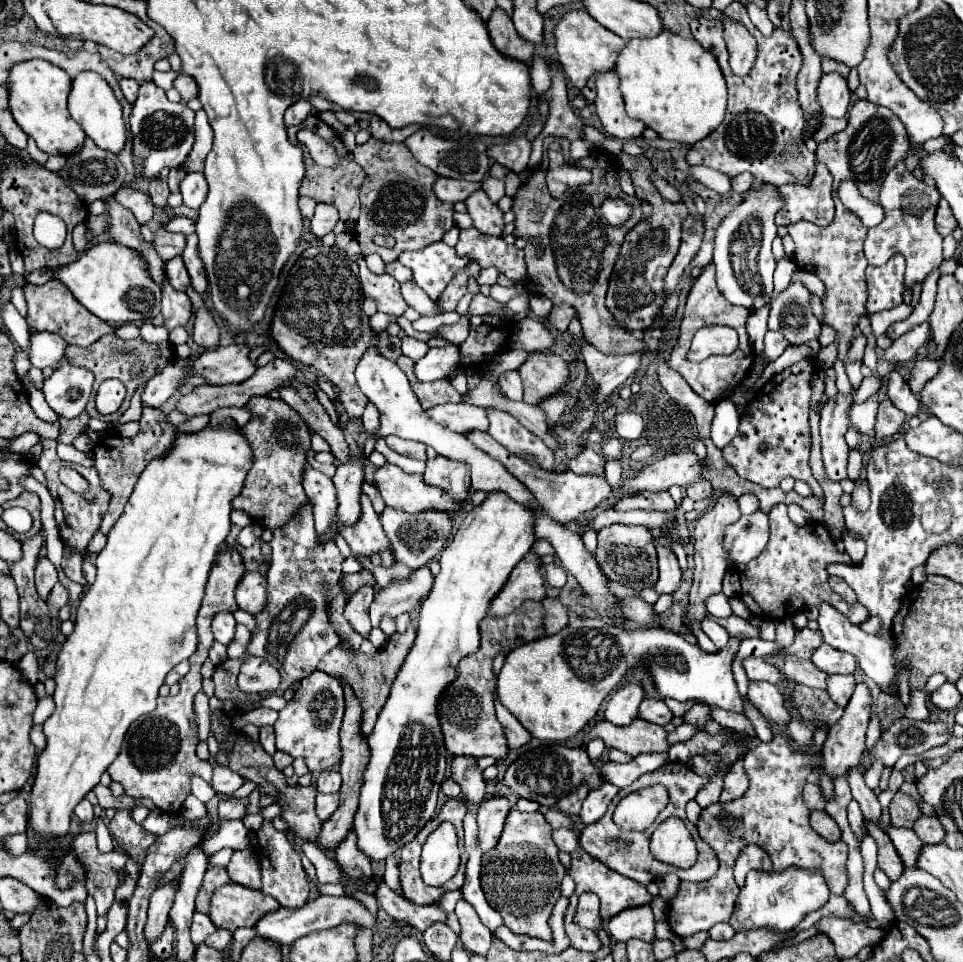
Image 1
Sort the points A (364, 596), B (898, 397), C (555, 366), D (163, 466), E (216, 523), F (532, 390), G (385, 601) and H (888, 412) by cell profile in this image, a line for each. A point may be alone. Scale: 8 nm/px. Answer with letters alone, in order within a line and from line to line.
A
B
C F
D E
G
H

